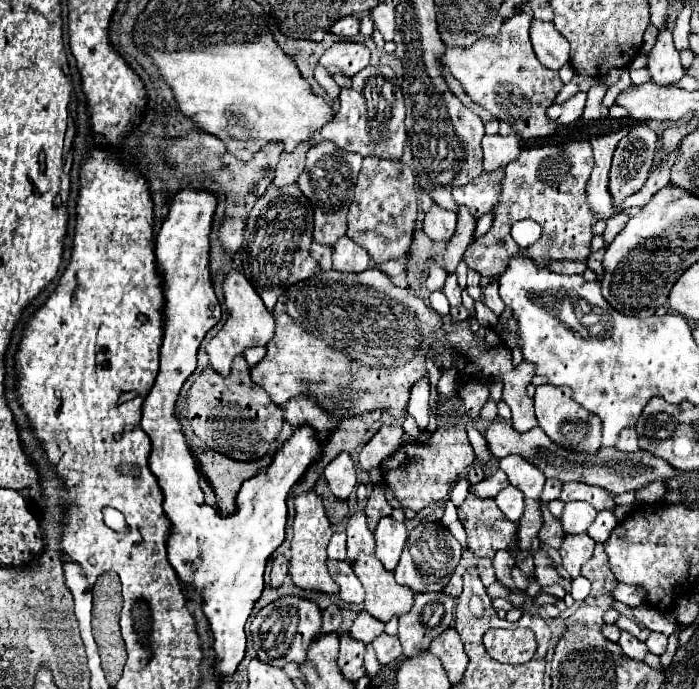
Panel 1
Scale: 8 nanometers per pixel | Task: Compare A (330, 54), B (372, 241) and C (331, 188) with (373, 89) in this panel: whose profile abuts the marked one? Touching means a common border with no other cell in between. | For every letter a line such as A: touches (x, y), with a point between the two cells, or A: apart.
A: touches (360, 71)
B: touches (382, 158)
C: touches (341, 149)

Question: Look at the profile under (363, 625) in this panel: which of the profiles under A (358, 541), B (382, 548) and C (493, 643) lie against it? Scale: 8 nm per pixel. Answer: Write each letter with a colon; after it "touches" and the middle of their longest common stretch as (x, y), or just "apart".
A: apart
B: apart
C: apart

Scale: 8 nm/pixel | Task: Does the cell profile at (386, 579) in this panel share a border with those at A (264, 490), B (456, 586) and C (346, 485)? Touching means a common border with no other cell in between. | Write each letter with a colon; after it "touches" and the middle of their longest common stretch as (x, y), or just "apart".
A: apart
B: apart
C: apart

